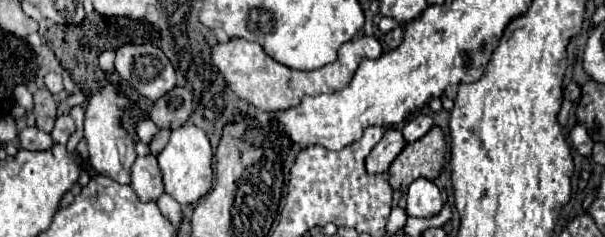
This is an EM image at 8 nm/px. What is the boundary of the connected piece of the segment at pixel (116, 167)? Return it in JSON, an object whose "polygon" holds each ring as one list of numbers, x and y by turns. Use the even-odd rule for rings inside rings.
{"polygon":[[108,84,88,100,86,120,84,120,84,138,88,140,88,154,90,154,88,160,92,168,98,174,116,180,118,184,130,184,130,168,136,160,134,140,120,126,120,116,124,108,132,108,132,102,126,100,124,94,118,94,112,84]]}

